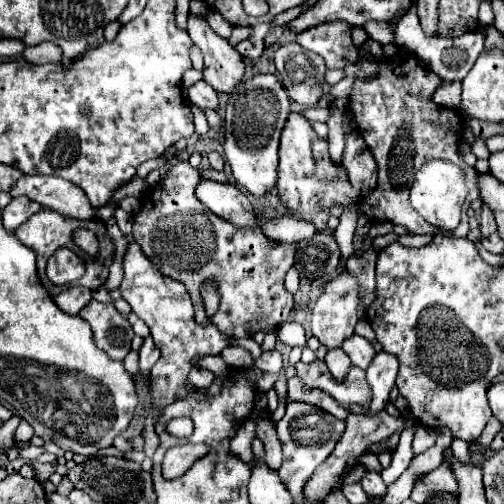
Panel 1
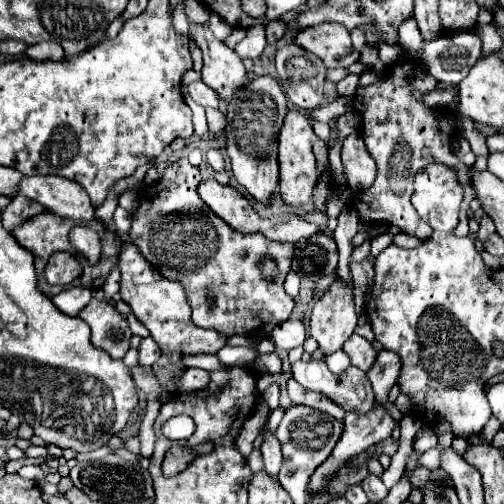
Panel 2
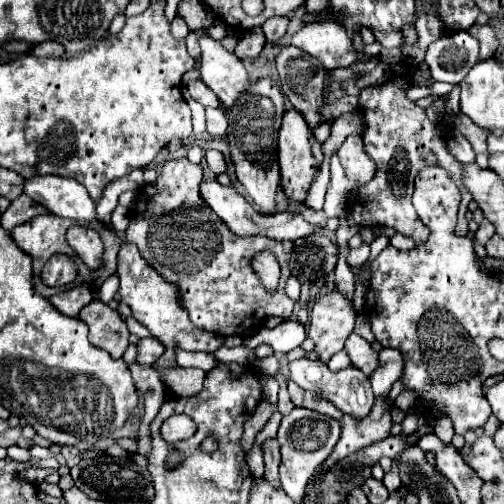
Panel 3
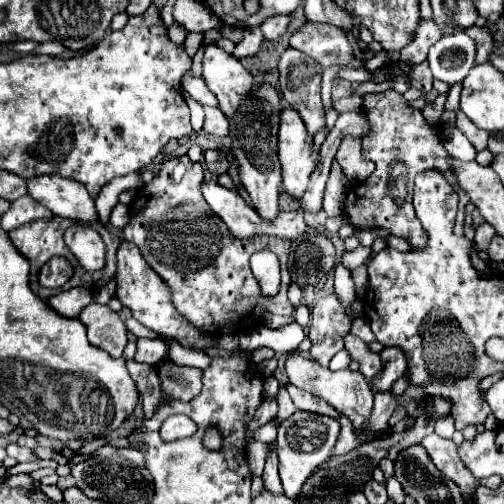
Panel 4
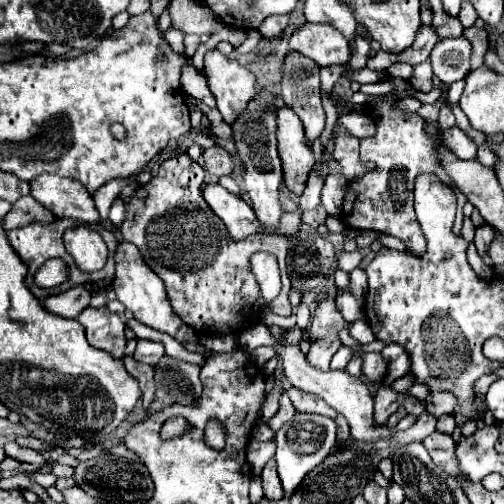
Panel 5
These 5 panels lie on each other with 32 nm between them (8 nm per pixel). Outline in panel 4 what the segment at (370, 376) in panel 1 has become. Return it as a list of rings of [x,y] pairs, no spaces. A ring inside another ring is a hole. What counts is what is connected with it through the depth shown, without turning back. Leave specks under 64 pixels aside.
[[[390,346],[380,352],[380,358],[384,360],[384,372],[372,378],[372,388],[374,392],[388,392],[390,386],[406,374],[406,356],[400,348]]]

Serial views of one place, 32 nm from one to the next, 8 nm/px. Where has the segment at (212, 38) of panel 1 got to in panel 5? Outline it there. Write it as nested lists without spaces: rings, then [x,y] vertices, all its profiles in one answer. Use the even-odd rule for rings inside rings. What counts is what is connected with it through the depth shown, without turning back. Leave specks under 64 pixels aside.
[[[208,50],[202,74],[206,76],[210,92],[218,100],[218,110],[228,124],[232,124],[246,108],[248,100],[258,94],[256,76],[218,50]]]

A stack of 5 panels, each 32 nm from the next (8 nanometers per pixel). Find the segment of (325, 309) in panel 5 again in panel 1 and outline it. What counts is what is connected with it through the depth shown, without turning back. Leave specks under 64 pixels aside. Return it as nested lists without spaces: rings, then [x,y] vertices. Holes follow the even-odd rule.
[[[348,270],[338,272],[334,280],[322,286],[320,296],[312,308],[312,332],[328,350],[340,348],[342,342],[354,334],[354,326],[358,322],[358,314],[356,314],[358,304],[360,304],[360,284],[352,272]]]

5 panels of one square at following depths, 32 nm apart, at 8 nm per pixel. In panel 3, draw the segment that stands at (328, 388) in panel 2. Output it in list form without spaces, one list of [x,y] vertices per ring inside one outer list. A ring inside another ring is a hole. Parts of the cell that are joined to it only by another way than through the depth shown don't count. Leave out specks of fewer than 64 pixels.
[[[300,358],[290,362],[290,378],[298,386],[302,386],[304,390],[320,394],[322,398],[330,400],[336,408],[340,408],[344,414],[352,414],[358,420],[368,416],[368,412],[372,410],[374,392],[372,392],[370,380],[368,380],[368,376],[364,376],[364,372],[360,372],[354,366],[350,366],[346,370],[340,370],[340,372],[330,372],[328,366],[319,360],[313,361],[308,360],[308,358]]]

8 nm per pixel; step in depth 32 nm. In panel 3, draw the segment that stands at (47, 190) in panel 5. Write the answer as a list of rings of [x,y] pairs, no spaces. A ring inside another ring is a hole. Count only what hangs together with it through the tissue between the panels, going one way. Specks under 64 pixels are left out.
[[[32,176],[24,180],[24,194],[56,216],[76,222],[90,222],[96,218],[92,198],[76,180],[62,176]]]

